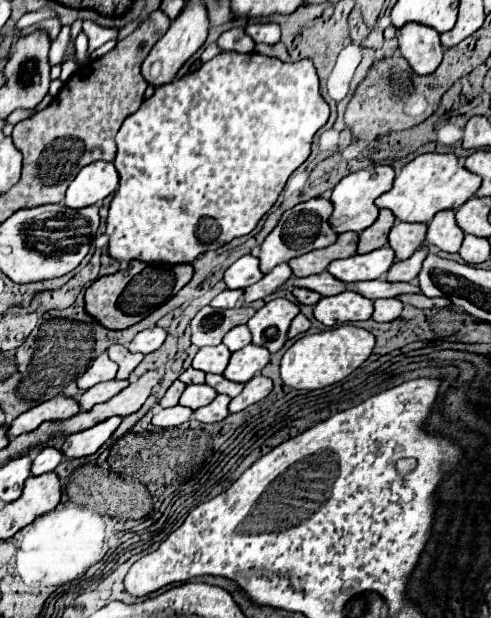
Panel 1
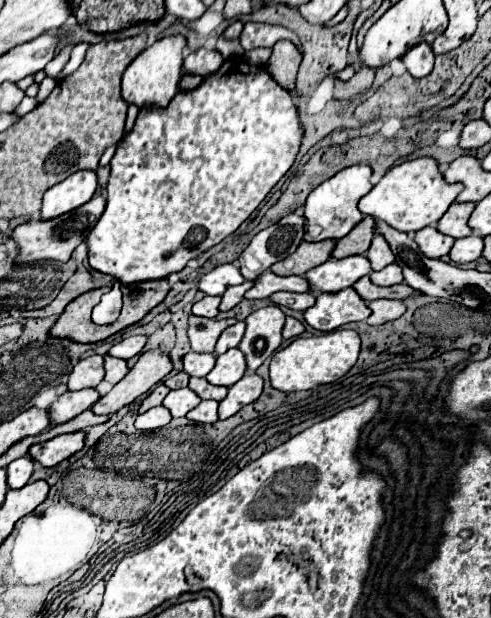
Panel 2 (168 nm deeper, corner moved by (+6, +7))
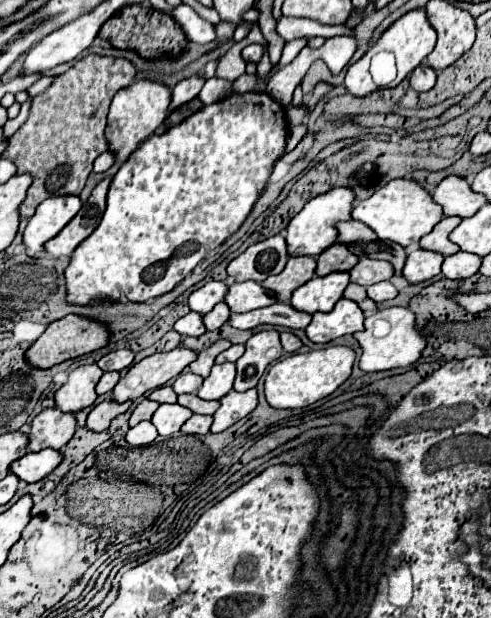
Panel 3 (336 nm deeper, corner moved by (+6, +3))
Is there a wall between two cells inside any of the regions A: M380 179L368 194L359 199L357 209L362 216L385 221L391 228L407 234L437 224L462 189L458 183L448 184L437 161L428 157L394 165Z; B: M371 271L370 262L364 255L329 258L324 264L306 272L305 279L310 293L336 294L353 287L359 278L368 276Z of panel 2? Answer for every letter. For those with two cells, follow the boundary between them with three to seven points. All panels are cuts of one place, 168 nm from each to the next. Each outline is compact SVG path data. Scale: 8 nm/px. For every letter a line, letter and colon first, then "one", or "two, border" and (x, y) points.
A: one
B: one

